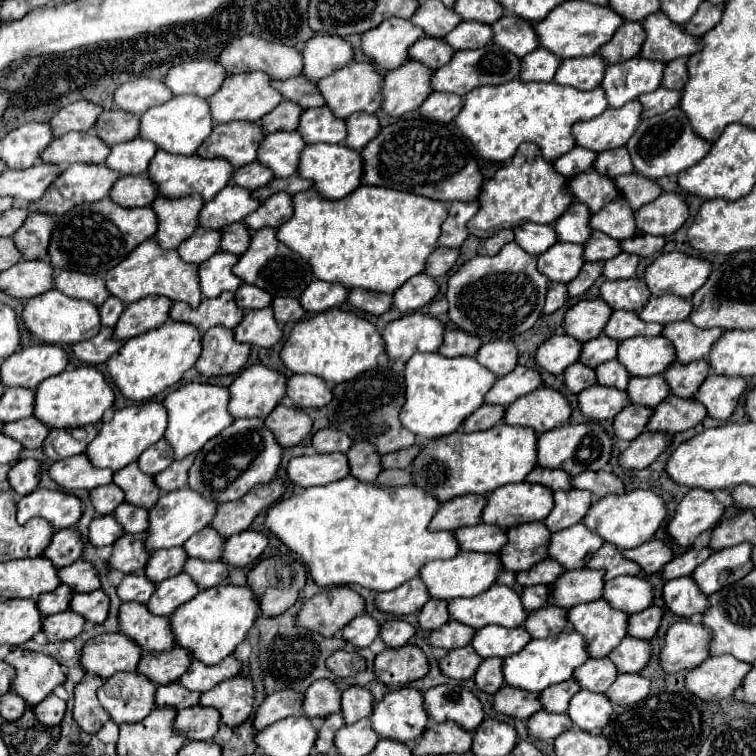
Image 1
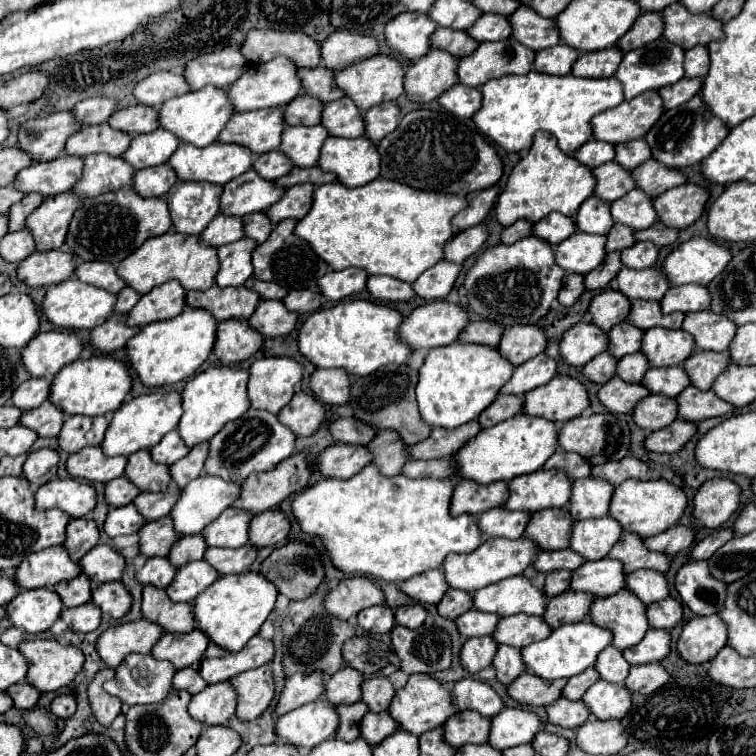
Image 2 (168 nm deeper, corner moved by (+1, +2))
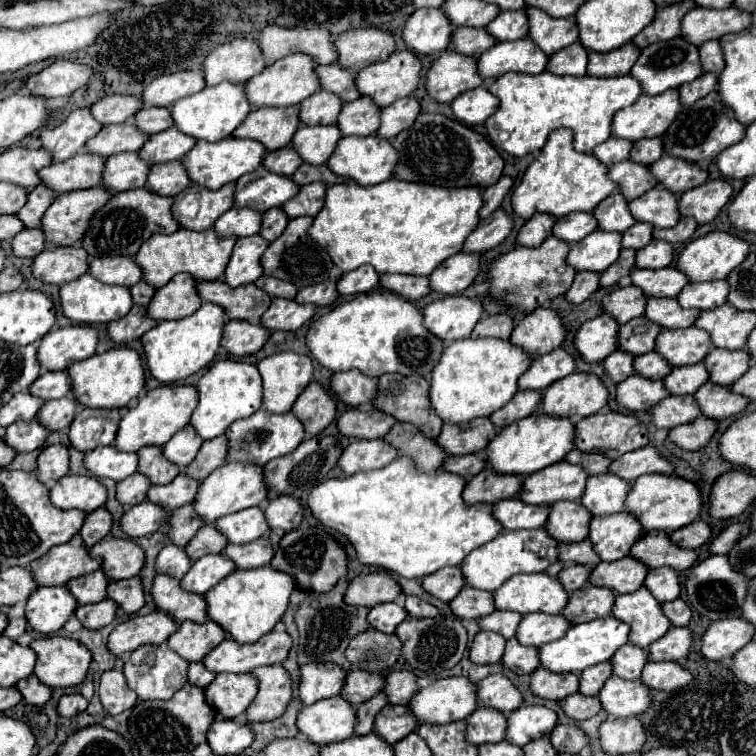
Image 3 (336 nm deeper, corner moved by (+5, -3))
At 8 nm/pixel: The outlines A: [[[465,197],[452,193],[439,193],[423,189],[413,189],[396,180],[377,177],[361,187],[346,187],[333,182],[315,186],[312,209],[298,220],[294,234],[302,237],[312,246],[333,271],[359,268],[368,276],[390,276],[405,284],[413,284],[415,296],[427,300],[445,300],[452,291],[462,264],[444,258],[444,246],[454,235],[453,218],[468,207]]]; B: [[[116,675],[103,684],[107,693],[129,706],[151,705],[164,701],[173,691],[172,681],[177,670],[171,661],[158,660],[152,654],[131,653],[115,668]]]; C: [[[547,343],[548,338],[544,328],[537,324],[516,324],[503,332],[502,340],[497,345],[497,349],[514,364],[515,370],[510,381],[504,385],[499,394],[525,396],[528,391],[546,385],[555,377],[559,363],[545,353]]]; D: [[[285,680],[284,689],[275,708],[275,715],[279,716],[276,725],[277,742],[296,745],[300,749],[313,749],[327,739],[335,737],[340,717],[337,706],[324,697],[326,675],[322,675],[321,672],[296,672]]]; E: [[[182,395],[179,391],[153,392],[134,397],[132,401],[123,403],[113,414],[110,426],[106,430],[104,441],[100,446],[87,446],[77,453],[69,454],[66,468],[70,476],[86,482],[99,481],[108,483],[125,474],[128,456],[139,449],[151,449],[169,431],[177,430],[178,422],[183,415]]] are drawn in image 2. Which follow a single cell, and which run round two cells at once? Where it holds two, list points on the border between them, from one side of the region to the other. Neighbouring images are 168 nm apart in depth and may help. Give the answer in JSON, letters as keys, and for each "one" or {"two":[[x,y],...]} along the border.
{"A":{"two":[[443,259],[433,264],[412,283]]},"B":"one","C":{"two":[[544,352],[539,352],[532,358],[515,366]]},"D":{"two":[[323,697],[302,704],[279,716]]},"E":{"two":[[99,446],[110,456],[127,456]]}}

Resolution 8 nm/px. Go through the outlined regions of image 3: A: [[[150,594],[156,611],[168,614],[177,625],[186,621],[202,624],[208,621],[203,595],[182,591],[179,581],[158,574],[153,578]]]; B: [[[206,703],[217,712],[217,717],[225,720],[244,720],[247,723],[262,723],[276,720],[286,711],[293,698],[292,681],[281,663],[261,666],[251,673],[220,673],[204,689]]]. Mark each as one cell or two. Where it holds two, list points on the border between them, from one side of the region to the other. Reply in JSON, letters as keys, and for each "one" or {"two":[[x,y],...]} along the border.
{"A":"one","B":{"two":[[251,673],[256,680],[257,690],[245,710],[244,719]]}}

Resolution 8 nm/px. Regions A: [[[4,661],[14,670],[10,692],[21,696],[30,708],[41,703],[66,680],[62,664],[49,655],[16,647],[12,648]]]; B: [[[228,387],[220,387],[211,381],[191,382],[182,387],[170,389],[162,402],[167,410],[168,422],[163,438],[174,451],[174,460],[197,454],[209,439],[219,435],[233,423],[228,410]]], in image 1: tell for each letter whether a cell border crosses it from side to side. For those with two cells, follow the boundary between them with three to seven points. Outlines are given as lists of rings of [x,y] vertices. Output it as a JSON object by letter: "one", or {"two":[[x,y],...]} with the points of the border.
{"A":"one","B":"one"}

